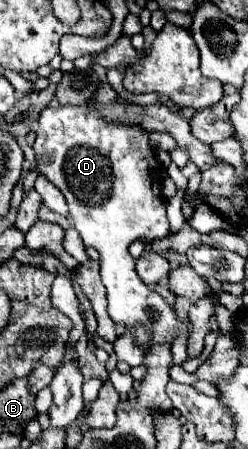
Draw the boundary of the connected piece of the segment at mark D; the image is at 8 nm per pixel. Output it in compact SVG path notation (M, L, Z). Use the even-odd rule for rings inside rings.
M49 105L39 113L39 127L35 139L35 157L37 157L37 171L43 173L67 199L69 217L73 227L79 231L83 243L87 247L95 247L101 253L101 279L107 289L107 313L115 323L125 325L125 333L117 337L115 355L119 361L129 363L131 367L139 367L145 361L145 355L153 351L153 347L161 343L173 345L175 339L181 335L191 335L187 321L179 321L175 309L153 289L149 289L135 273L135 261L129 255L129 245L139 239L155 239L165 237L169 233L169 219L167 219L167 203L159 193L159 163L149 139L149 131L141 131L141 127L125 127L121 123L105 123L101 115L97 115L97 107L93 105ZM137 325L149 331L147 347L137 345L135 329Z

